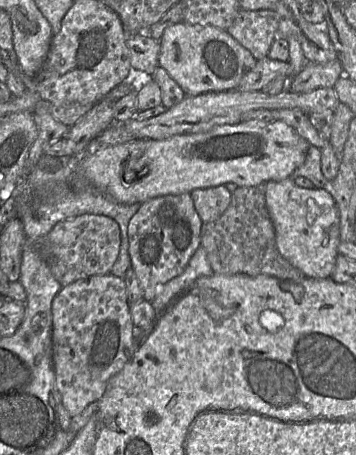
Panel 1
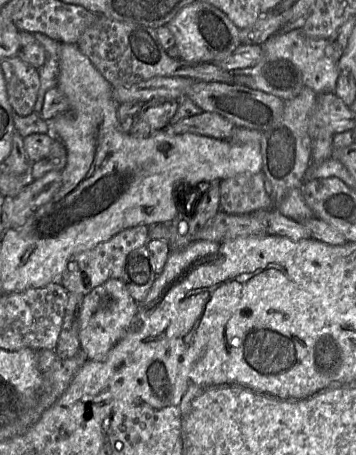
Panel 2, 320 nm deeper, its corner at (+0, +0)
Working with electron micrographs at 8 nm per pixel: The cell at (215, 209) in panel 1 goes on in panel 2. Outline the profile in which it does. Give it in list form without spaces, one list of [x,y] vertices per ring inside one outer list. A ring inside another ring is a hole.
[[[262,171],[222,180],[219,190],[220,211],[228,214],[250,214],[272,207],[272,198],[265,189]]]

